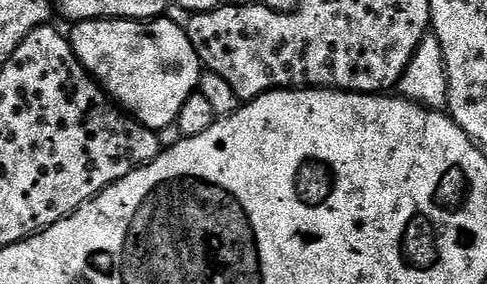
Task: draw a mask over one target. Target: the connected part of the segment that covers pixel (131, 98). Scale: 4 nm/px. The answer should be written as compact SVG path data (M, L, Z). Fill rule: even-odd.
M154 18L148 22L142 22L140 20L83 20L72 25L73 32L68 33L69 42L73 46L73 52L79 58L79 62L83 67L88 70L89 75L105 89L106 93L124 111L128 112L134 120L138 120L143 126L152 128L154 130L161 129L168 124L175 124L177 122L177 115L179 110L183 110L183 102L187 102L187 98L191 98L193 93L198 91L201 74L203 71L203 65L201 59L195 54L195 46L191 46L189 41L189 36L185 32L184 27L179 23L176 24L175 21L169 20L170 18Z

